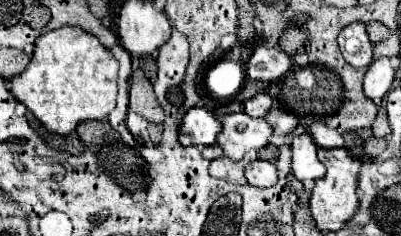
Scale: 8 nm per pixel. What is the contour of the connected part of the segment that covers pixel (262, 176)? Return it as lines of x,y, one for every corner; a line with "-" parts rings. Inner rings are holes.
262,159
248,163
246,173
256,173
256,187
272,187
278,181
276,167
268,161
262,161

